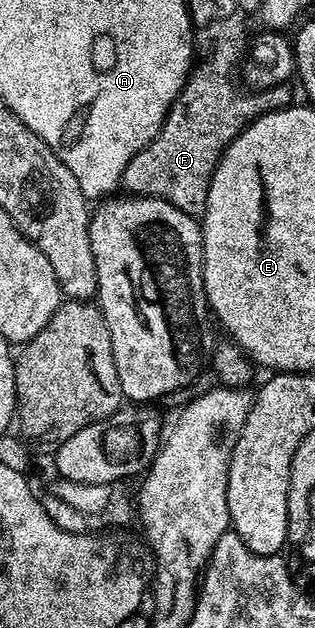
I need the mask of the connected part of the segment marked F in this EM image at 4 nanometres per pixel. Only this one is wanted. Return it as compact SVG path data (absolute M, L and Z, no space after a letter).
M213 28L213 36L209 36L209 64L197 72L197 80L186 80L181 85L181 92L173 97L173 104L165 113L163 126L157 129L157 136L150 144L141 147L139 154L127 162L125 172L119 178L120 183L125 184L124 191L134 196L154 196L160 200L169 200L179 210L187 215L197 218L204 213L209 183L213 177L217 163L221 160L221 154L229 147L229 143L245 129L252 120L264 112L274 112L280 108L290 107L294 103L293 96L289 93L288 83L276 84L273 88L263 88L260 91L249 90L244 94L238 94L229 104L229 92L225 92L225 68L229 68L229 52L225 52L225 28Z

